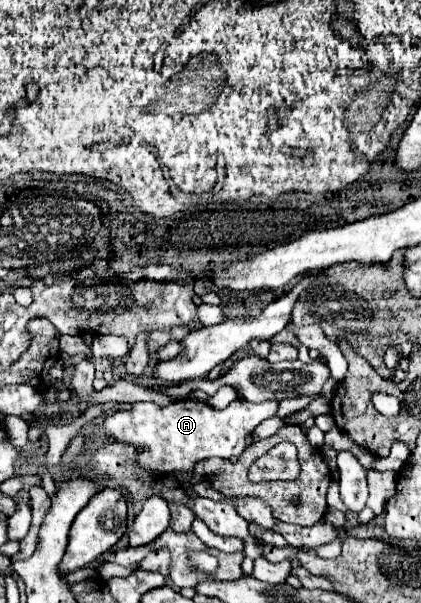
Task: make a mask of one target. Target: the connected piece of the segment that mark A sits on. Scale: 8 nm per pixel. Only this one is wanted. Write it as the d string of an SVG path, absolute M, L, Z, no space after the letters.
M191 398L177 400L165 408L159 408L153 402L137 402L131 410L115 412L105 420L105 430L117 442L133 444L139 452L139 464L149 470L159 468L183 468L183 470L159 470L159 472L191 472L195 462L203 458L231 458L239 456L245 450L245 434L253 432L263 420L277 414L277 402L243 402L235 400L225 410L215 410L205 402Z

